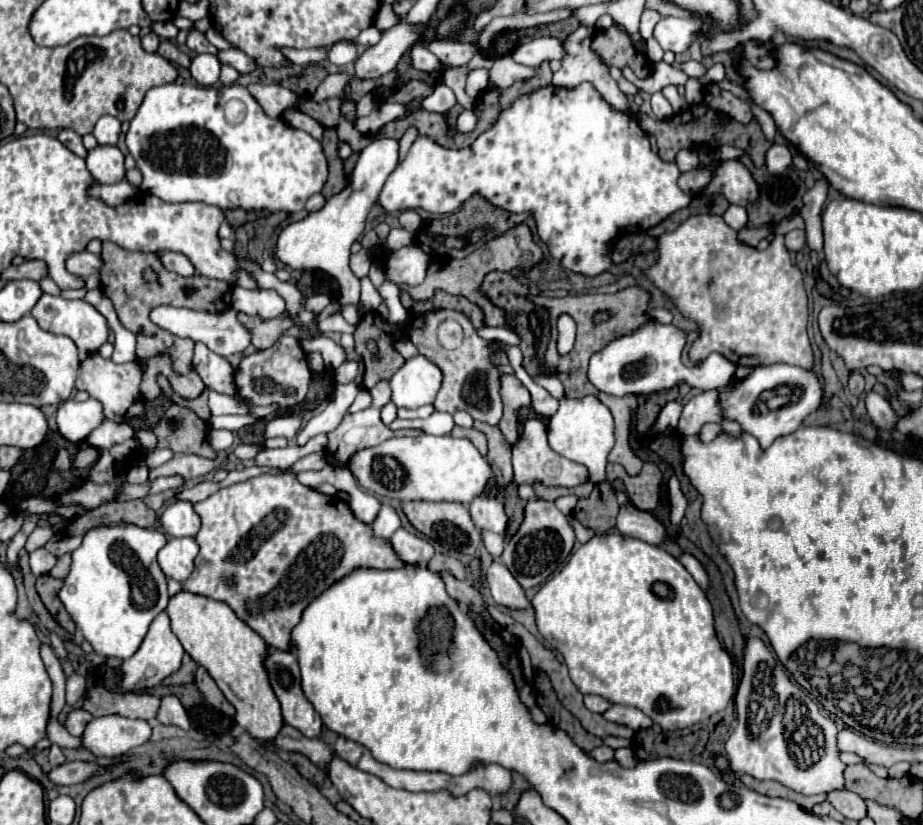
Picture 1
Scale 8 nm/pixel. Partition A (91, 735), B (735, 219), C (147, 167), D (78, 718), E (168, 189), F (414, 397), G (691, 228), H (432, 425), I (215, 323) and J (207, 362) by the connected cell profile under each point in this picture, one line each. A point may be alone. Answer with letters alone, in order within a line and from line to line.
A
B
C E
D
F
G
H
I
J

